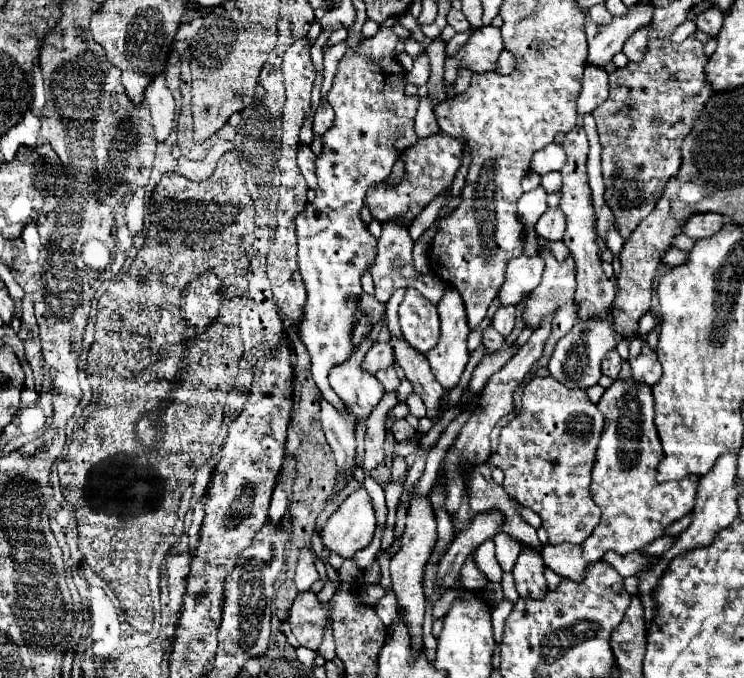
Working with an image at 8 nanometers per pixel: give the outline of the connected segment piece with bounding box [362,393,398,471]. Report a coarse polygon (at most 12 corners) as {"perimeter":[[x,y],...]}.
{"perimeter":[[384,393],[368,417],[364,471],[384,459],[384,417],[396,393]]}

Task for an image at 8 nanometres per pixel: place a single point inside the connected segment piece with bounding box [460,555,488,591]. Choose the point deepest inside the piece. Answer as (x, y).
(472, 579)

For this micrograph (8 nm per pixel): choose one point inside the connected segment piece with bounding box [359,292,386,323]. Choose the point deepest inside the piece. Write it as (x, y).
(369, 304)

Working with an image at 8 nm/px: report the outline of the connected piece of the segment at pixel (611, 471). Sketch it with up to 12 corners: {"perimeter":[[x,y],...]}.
{"perimeter":[[616,379],[590,539],[544,545],[546,567],[582,579],[612,549],[642,551],[694,507],[698,475],[658,483],[652,387]]}

